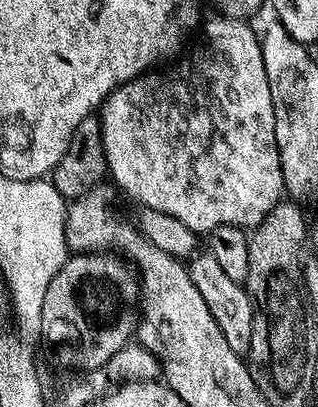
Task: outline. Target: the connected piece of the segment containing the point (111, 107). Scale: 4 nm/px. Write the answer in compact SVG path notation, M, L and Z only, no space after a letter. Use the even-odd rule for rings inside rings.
M214 17L202 24L203 36L199 44L192 49L191 55L195 59L188 61L184 67L171 67L168 71L152 70L150 73L138 75L115 88L98 108L97 114L101 125L103 151L107 155L107 170L109 179L120 192L123 191L131 199L139 202L140 208L157 209L161 213L169 213L169 217L177 217L177 221L189 225L197 233L206 233L217 229L217 225L233 225L244 229L258 227L271 210L284 198L283 170L281 157L277 149L277 133L275 132L275 114L273 113L273 97L269 93L269 77L265 77L265 61L259 44L260 36L254 31L246 19L229 19Z

